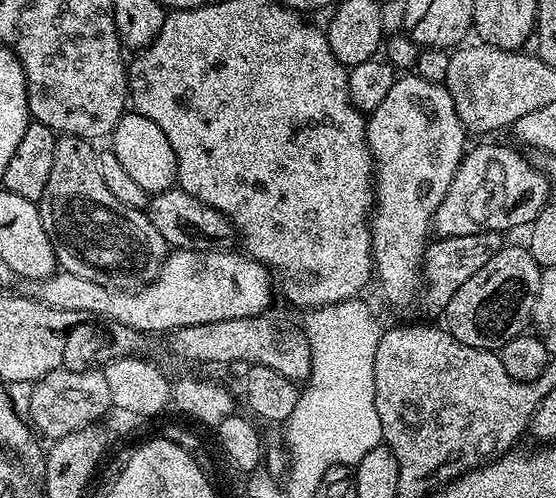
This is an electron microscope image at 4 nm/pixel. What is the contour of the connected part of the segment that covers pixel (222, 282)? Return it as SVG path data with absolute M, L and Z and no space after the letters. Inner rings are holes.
M176 249L164 256L162 262L159 264L156 276L153 277L152 283L145 285L141 291L119 291L116 287L107 287L104 283L99 283L99 278L90 275L75 275L63 269L57 270L56 274L43 280L39 284L40 291L38 291L39 298L43 299L45 303L49 303L52 307L58 309L66 309L67 311L77 311L78 313L86 313L89 317L96 317L96 315L105 315L108 321L112 323L121 323L126 325L132 331L141 333L149 333L148 331L164 331L163 333L171 333L179 329L179 327L189 327L190 325L206 325L210 321L230 321L238 317L254 317L255 315L265 314L269 310L268 298L271 297L272 291L274 295L274 279L270 274L269 268L265 267L263 263L256 259L251 259L247 253L239 253L240 255L231 255L228 249Z

